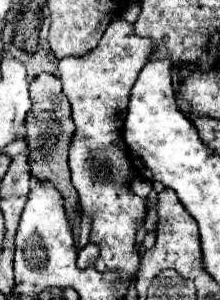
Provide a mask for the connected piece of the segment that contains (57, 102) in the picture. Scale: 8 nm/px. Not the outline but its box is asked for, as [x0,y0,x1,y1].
[25,73,79,223]

